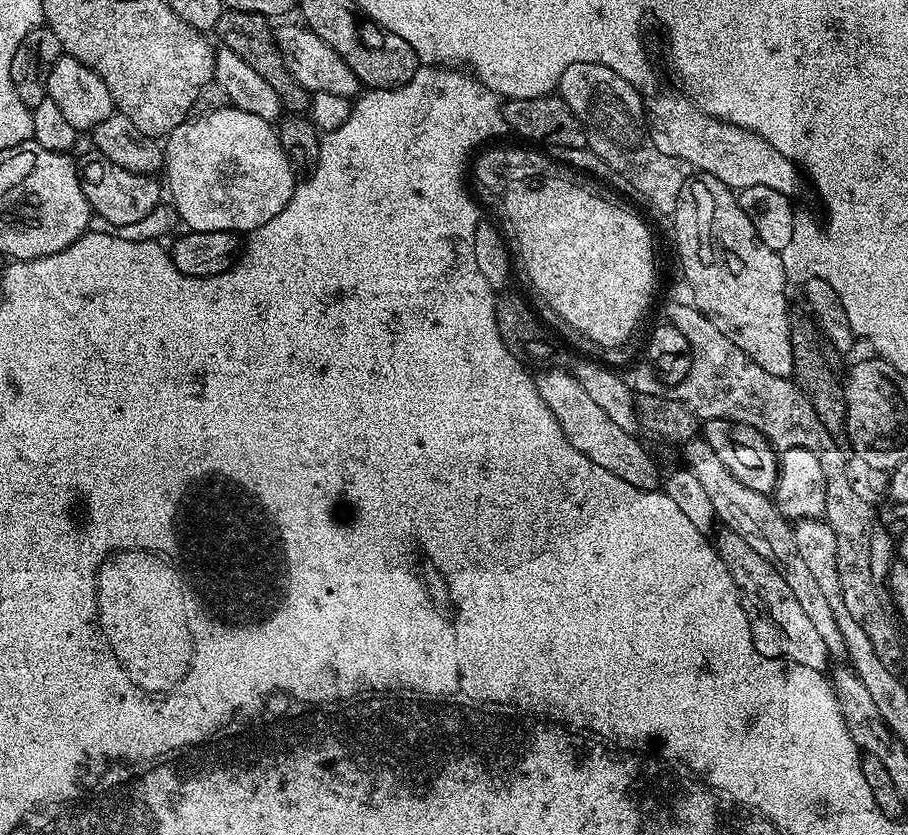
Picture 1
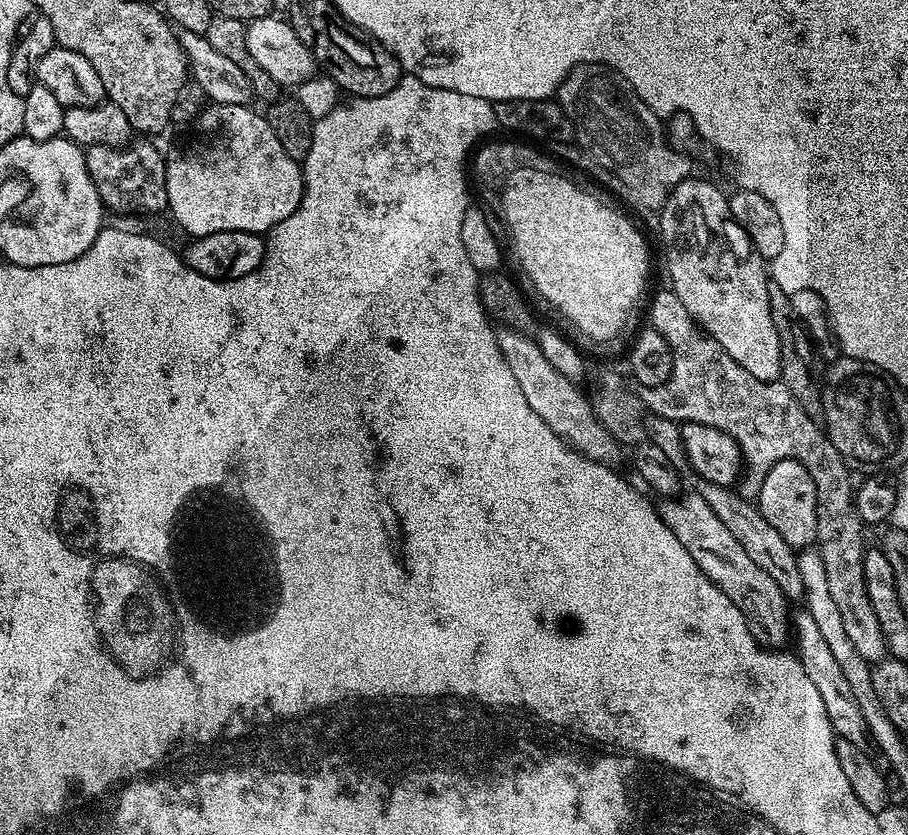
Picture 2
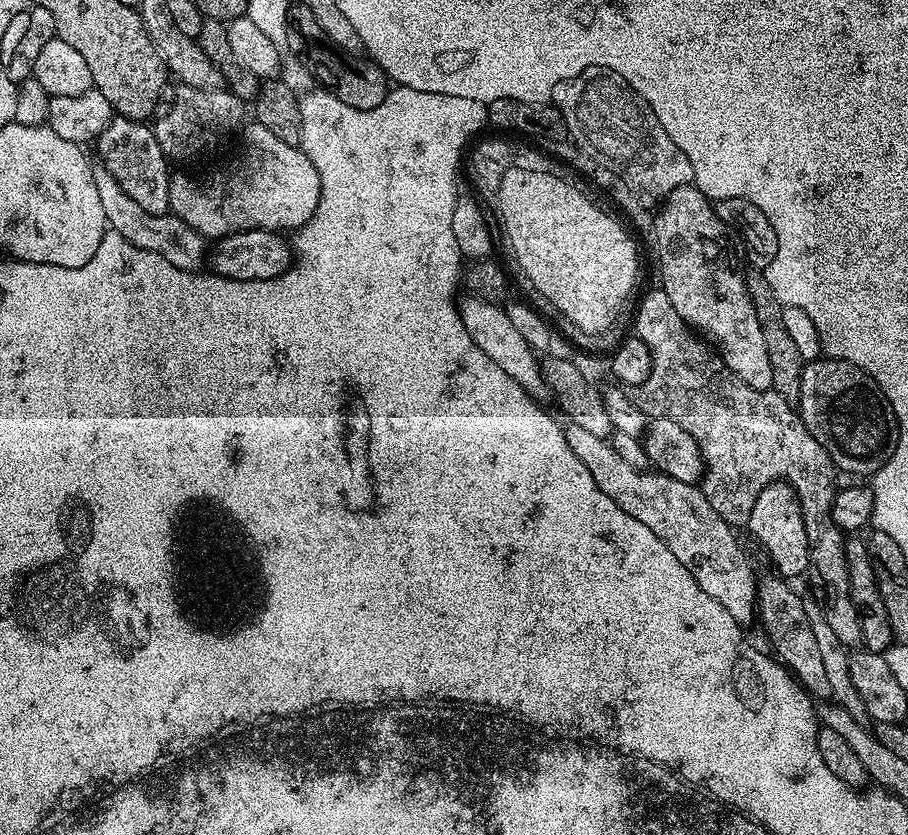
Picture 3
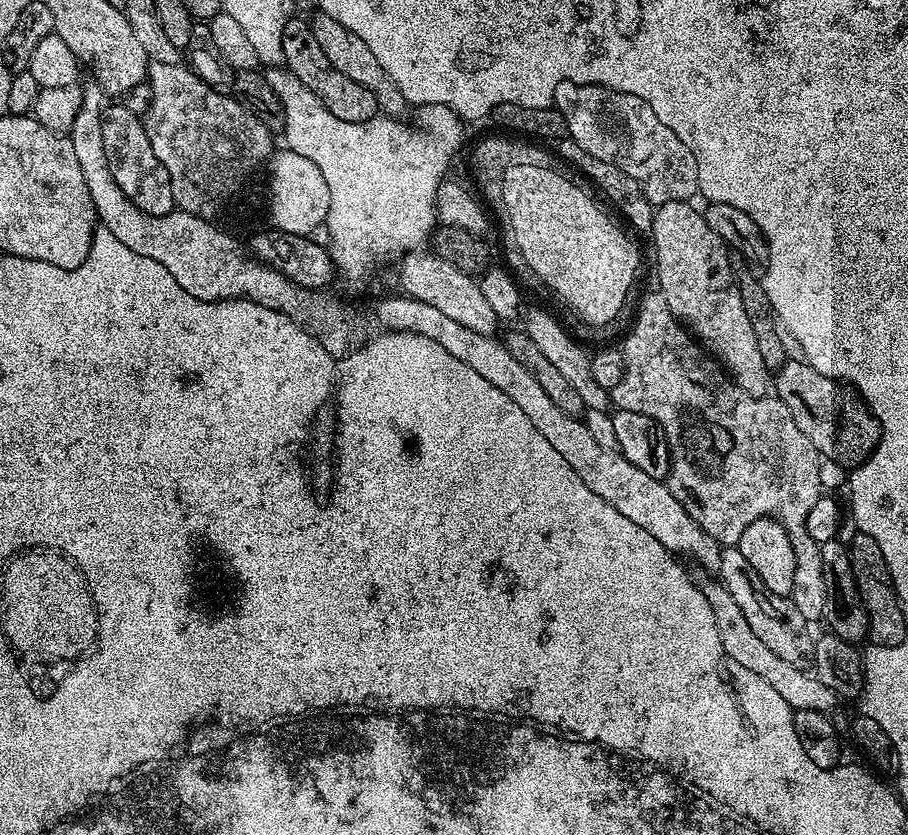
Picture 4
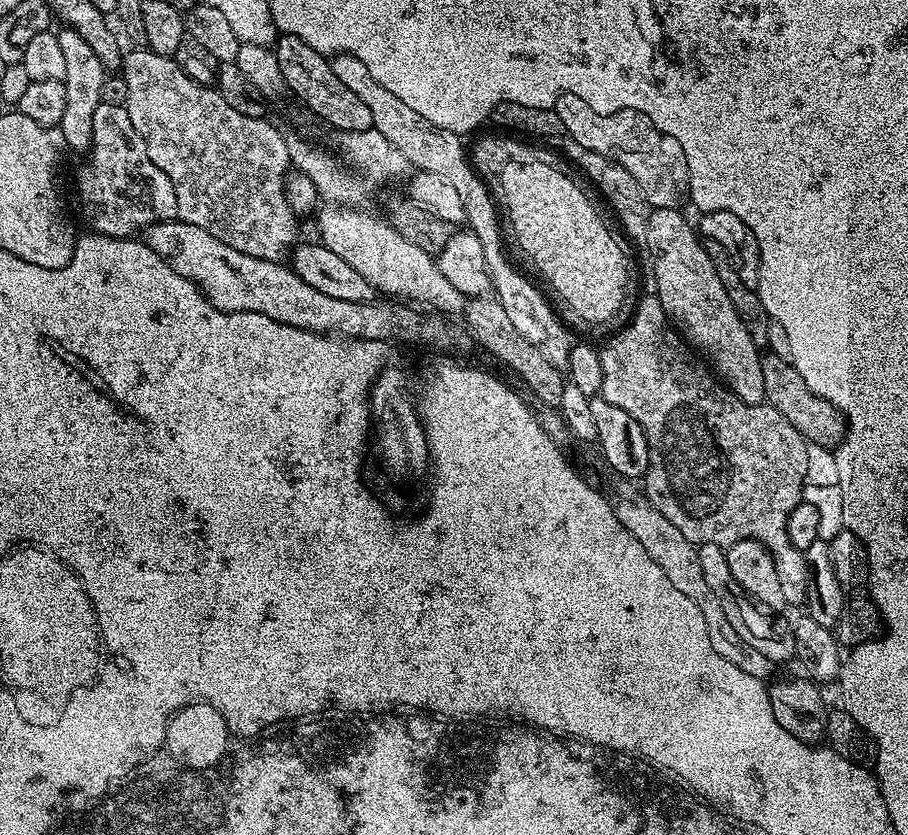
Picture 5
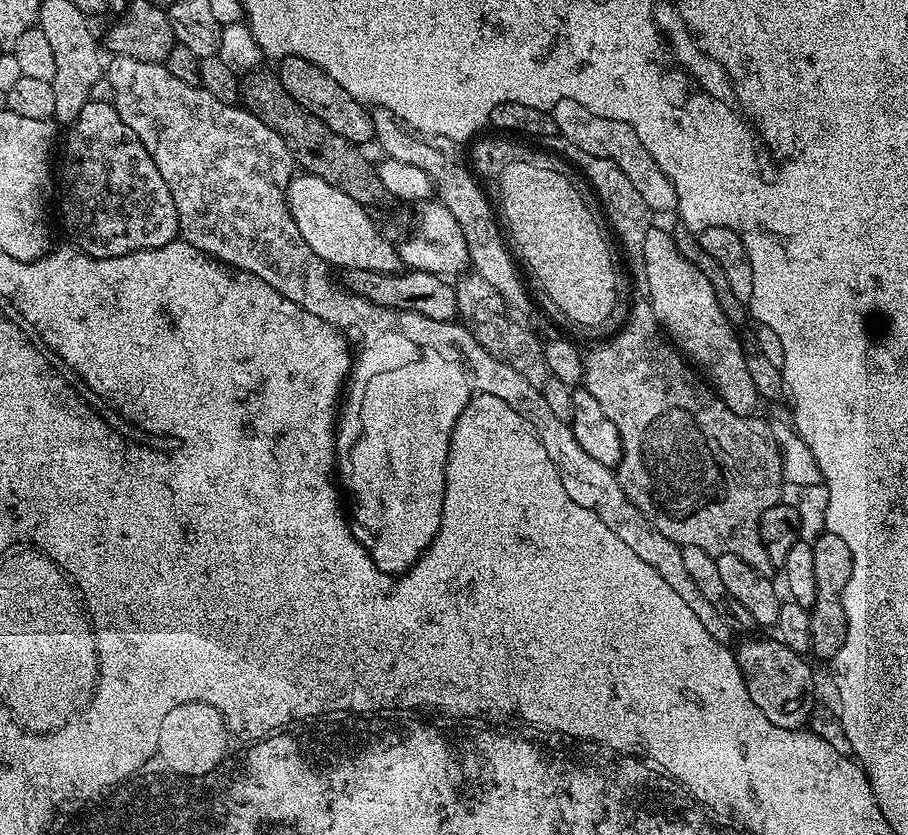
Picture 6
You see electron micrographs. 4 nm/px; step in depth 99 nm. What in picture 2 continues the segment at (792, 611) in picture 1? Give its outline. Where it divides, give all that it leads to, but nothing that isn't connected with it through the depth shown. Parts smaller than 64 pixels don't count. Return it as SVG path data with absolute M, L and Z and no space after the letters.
M688 492L684 496L680 494L661 501L658 511L661 523L667 525L694 558L695 564L727 595L729 603L735 605L754 640L769 650L783 649L787 640L788 643L790 640L790 608L787 608L787 598L770 574L750 559L742 544L706 504L706 500L698 493Z

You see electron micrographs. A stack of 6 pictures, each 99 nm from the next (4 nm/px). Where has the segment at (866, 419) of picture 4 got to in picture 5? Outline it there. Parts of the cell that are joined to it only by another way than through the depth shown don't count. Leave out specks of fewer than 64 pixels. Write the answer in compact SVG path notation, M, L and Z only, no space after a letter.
M778 354L761 356L760 362L765 401L772 404L774 410L778 410L778 414L782 414L782 418L786 418L786 422L790 422L790 426L797 428L804 435L805 441L811 442L813 445L815 445L814 443L829 444L829 446L839 444L842 439L841 433L846 428L844 415L830 402L813 394L806 386L806 382L802 382L802 376L798 374L798 370L794 366L790 366L790 362L778 358Z

